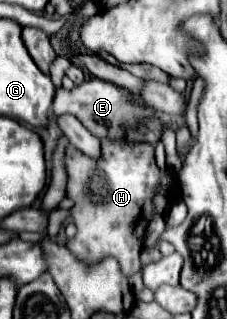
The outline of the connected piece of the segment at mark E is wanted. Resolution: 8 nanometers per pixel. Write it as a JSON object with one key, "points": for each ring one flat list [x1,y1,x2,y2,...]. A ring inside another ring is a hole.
{"points":[[95,77,89,81,83,81,81,85,75,85,73,89,59,87,55,91,55,99,53,99,53,113,55,115,63,115,63,113,75,115,99,139,103,139,103,137,123,139,123,137,127,137,131,125,135,125,141,115,149,115,143,107,131,103,127,99,127,95,123,93,123,89,119,89,117,85,113,85,109,81,101,81]]}

